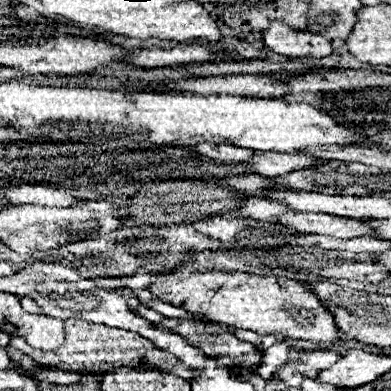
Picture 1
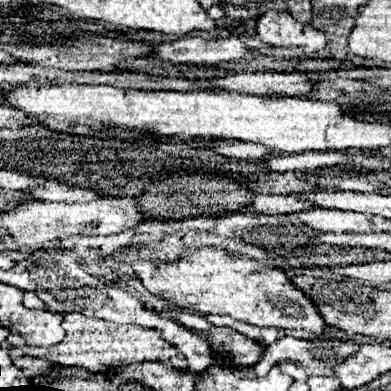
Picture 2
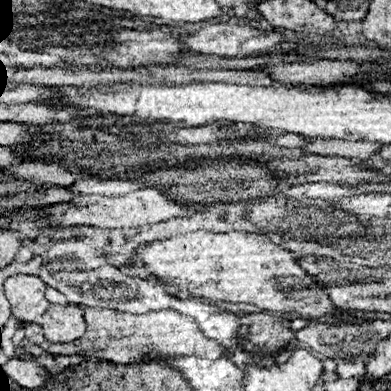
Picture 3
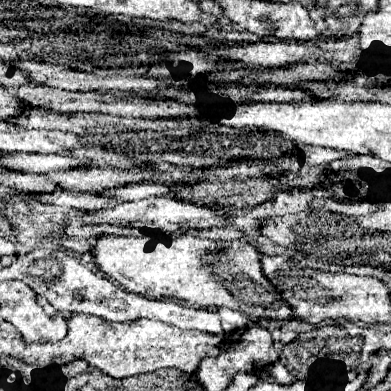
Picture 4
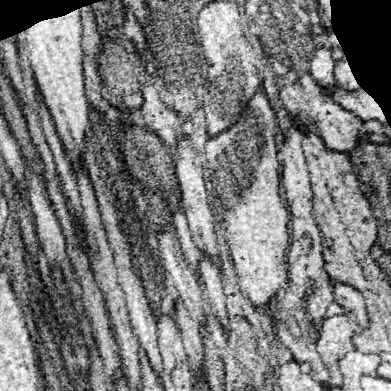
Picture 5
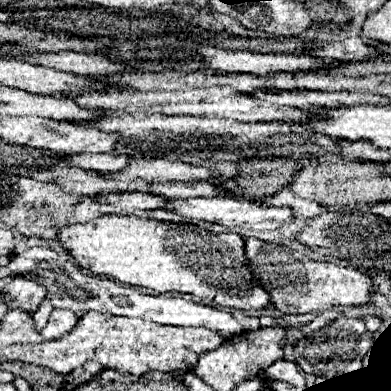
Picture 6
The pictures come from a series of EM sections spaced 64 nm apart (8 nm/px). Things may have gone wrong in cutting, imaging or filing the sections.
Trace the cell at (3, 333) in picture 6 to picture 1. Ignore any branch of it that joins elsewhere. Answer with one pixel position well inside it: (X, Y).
(90, 348)

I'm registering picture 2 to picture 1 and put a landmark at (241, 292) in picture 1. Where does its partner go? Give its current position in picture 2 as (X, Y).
(240, 289)

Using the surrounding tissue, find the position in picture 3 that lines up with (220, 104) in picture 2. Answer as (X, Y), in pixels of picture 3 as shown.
(235, 94)

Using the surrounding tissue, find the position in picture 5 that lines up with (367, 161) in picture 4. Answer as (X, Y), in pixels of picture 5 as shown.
(92, 56)

